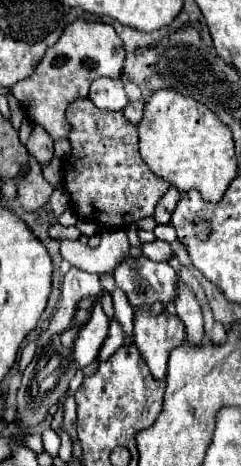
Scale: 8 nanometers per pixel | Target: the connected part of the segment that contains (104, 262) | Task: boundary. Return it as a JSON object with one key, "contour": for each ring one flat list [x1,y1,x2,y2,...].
{"contour":[[104,230,102,240,96,248,90,248,82,242,64,240,60,246,62,258,66,258,72,266,84,272,106,274,114,272,124,260,130,258,130,244,124,230]]}

